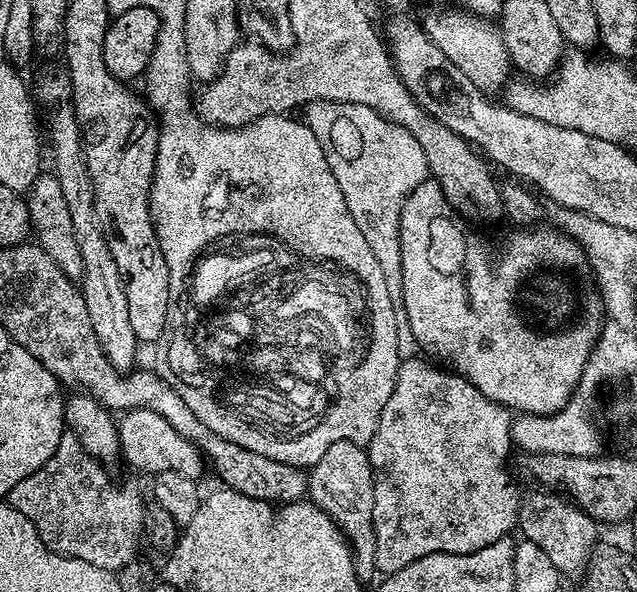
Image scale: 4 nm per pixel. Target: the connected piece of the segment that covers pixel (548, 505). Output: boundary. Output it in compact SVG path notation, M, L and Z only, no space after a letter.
M535 489L532 495L524 494L519 505L518 530L522 538L533 541L553 561L560 576L582 576L587 569L587 561L600 542L600 528L570 498L551 489Z

